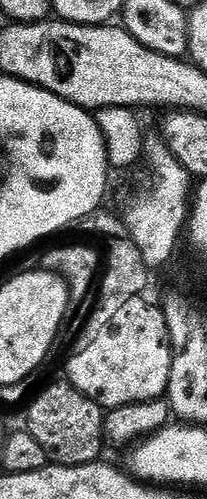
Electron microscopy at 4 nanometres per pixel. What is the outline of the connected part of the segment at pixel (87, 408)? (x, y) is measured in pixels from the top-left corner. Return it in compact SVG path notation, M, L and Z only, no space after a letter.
M61 379L58 385L44 386L39 399L27 406L29 425L27 431L47 451L50 462L58 465L92 465L98 460L101 448L106 448L106 410L96 405L83 391L79 391L68 380Z

